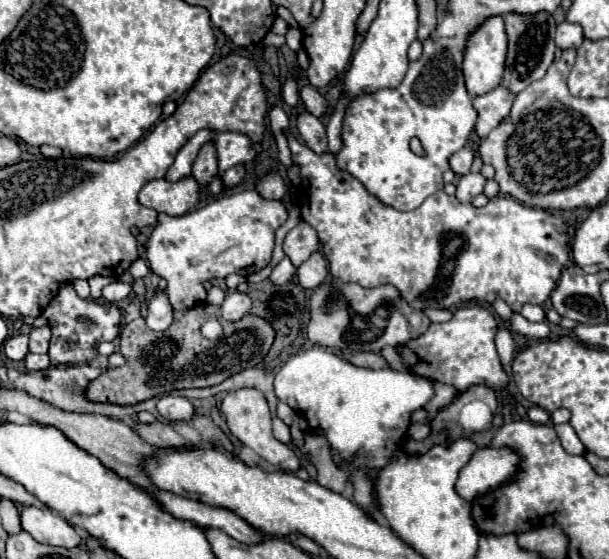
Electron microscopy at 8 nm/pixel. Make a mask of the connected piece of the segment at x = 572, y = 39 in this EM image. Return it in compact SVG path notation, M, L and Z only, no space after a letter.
M560 22L556 28L556 46L558 48L578 48L584 42L582 36L582 28L580 24L572 24L572 22Z

